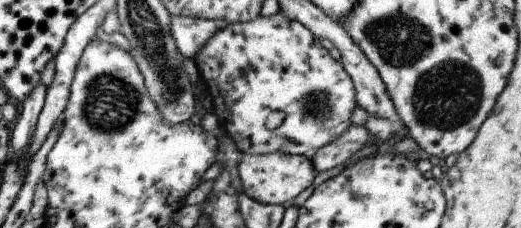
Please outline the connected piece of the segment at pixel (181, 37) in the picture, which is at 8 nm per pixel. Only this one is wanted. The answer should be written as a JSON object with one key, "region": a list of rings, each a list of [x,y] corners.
{"region":[[[171,16],[169,35],[181,56],[194,60],[201,47],[224,25],[221,19]]]}

